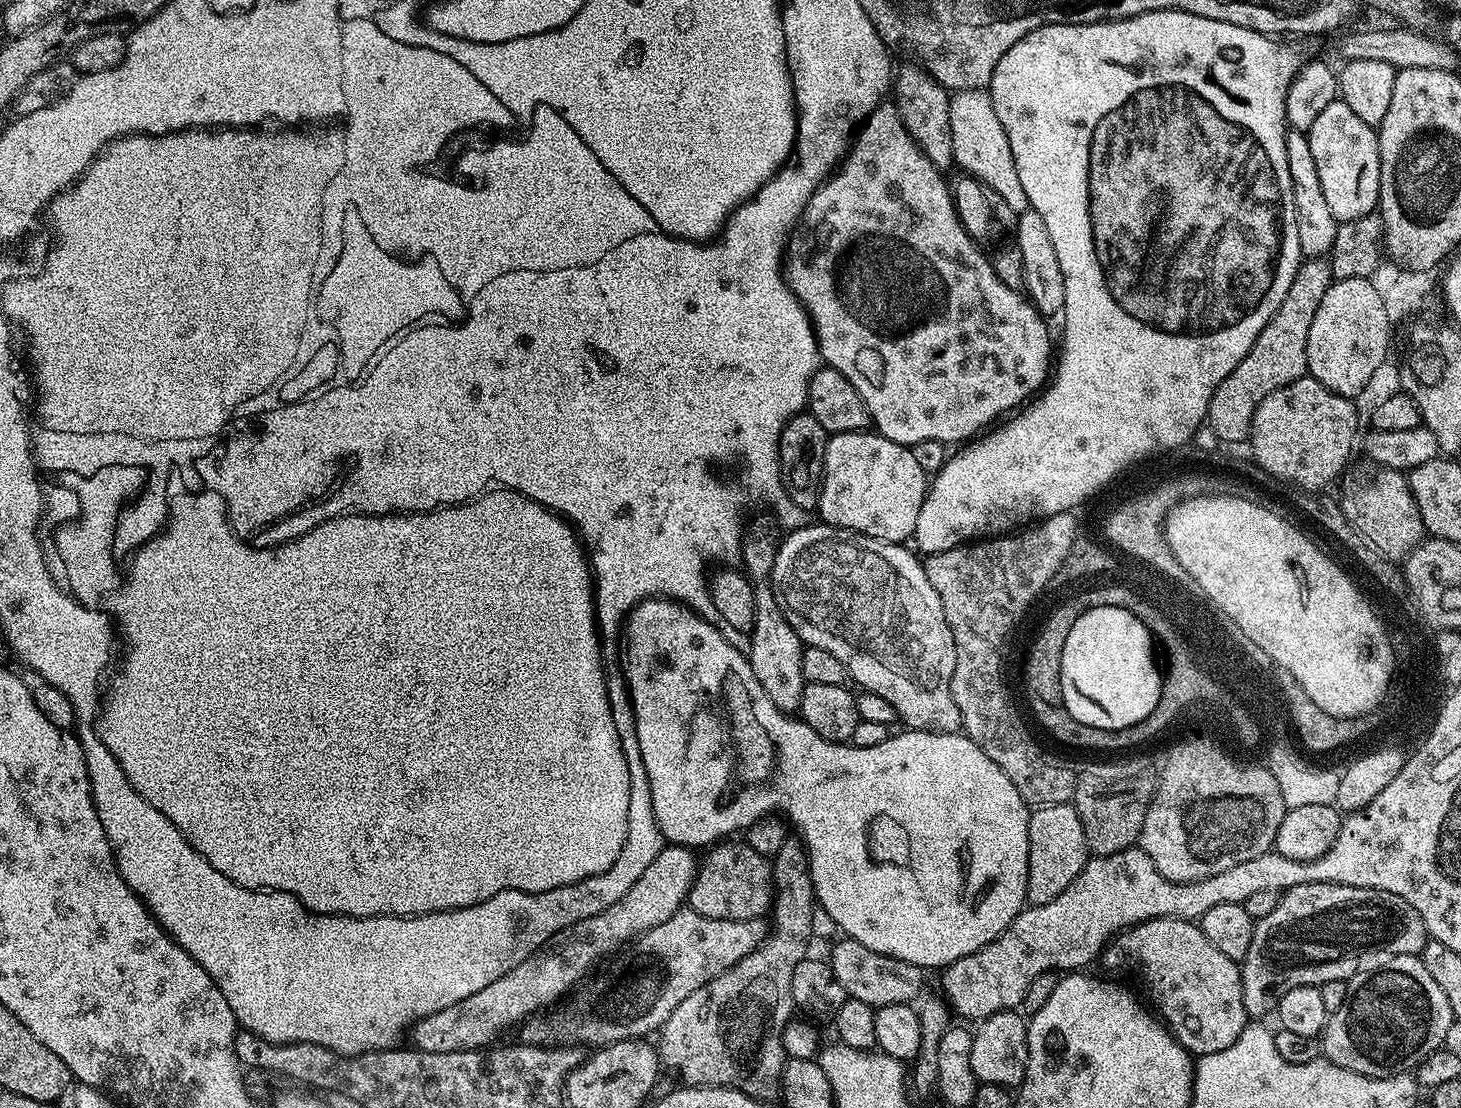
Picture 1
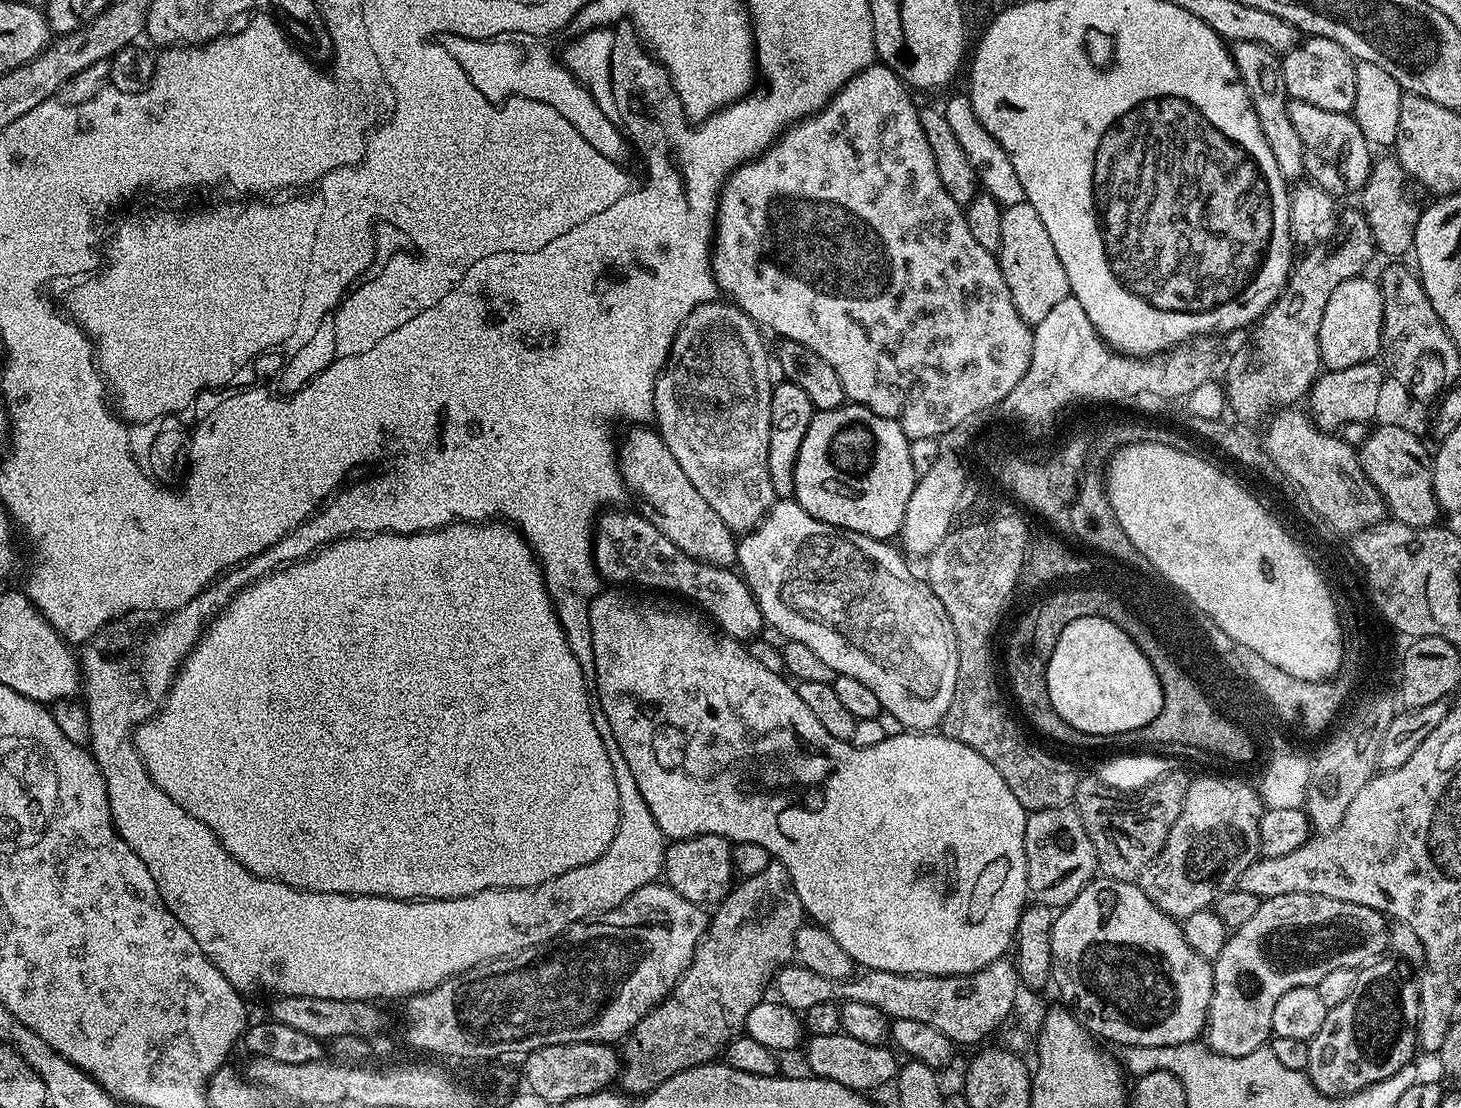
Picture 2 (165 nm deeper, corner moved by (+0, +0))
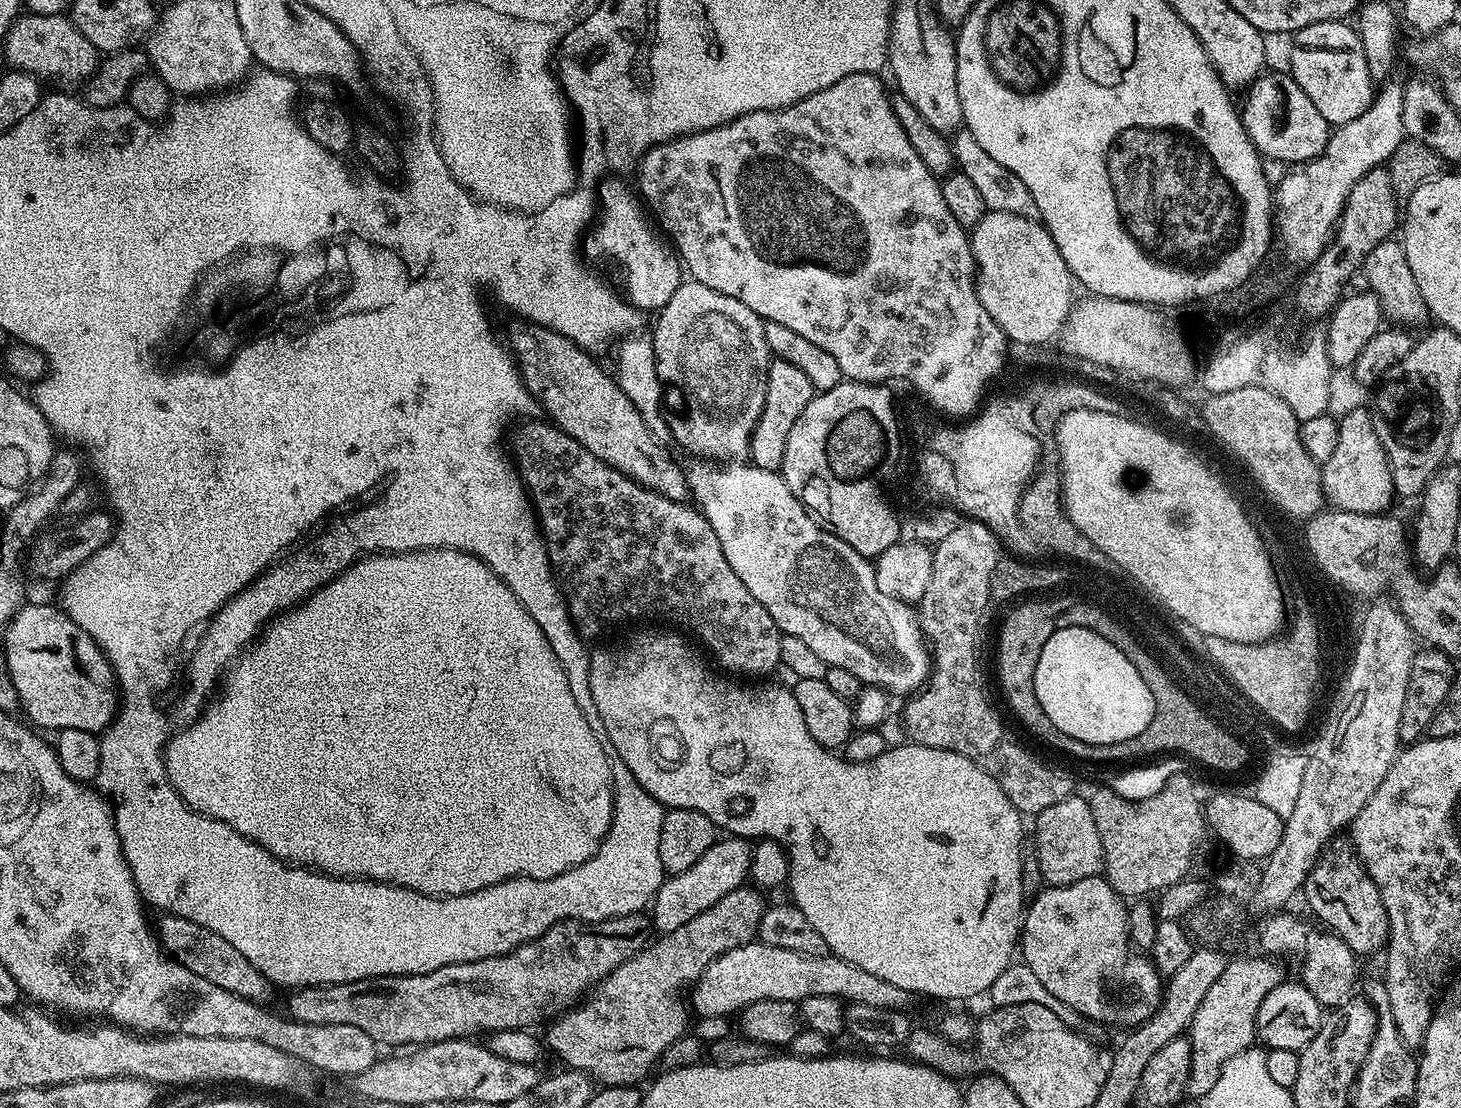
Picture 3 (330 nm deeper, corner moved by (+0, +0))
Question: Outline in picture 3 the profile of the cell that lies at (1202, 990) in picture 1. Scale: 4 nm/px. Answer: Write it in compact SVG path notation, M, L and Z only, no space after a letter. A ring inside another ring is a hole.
M1103 875L1091 876L1090 878L1082 878L1082 882L1074 882L1073 884L1058 884L1055 886L1044 886L1039 893L1032 899L1029 899L1026 904L1026 911L1022 917L1022 927L1020 930L1020 938L1018 941L1018 952L1019 955L1024 955L1022 958L1023 967L1027 970L1033 971L1035 977L1038 978L1038 981L1042 982L1046 990L1049 991L1050 997L1057 1005L1065 1004L1066 1006L1070 1006L1076 1012L1080 1013L1081 1016L1087 1018L1089 1021L1095 1022L1097 1025L1105 1026L1104 1024L1121 1024L1124 1027L1124 1030L1131 1030L1136 1027L1136 1025L1140 1024L1144 1020L1148 1020L1151 1018L1154 1013L1158 1010L1158 1006L1160 1005L1160 998L1162 995L1162 977L1159 972L1156 971L1156 965L1152 963L1151 959L1147 955L1139 956L1138 953L1132 952L1136 951L1133 948L1133 945L1130 943L1130 925L1128 923L1128 908L1126 907L1125 901L1121 898L1119 894L1116 893L1115 890L1110 887L1107 880L1104 879Z

